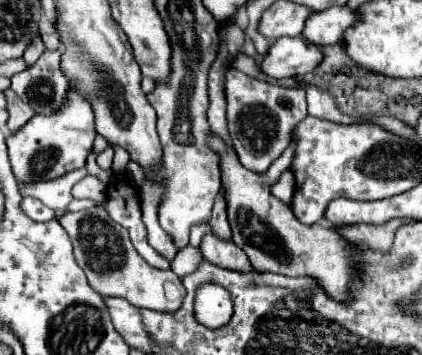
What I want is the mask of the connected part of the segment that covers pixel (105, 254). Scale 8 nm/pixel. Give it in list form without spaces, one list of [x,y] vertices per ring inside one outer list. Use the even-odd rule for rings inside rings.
[[[91,208],[81,212],[67,212],[59,218],[59,224],[71,236],[75,260],[85,272],[89,286],[101,296],[117,296],[133,306],[151,308],[151,310],[177,310],[183,304],[185,286],[181,284],[181,278],[171,270],[151,268],[133,248],[129,240],[129,232],[125,232],[121,224],[115,224],[115,220],[111,220],[105,210]],[[167,282],[173,282],[171,286],[179,292],[177,300],[169,298],[165,290]]]

